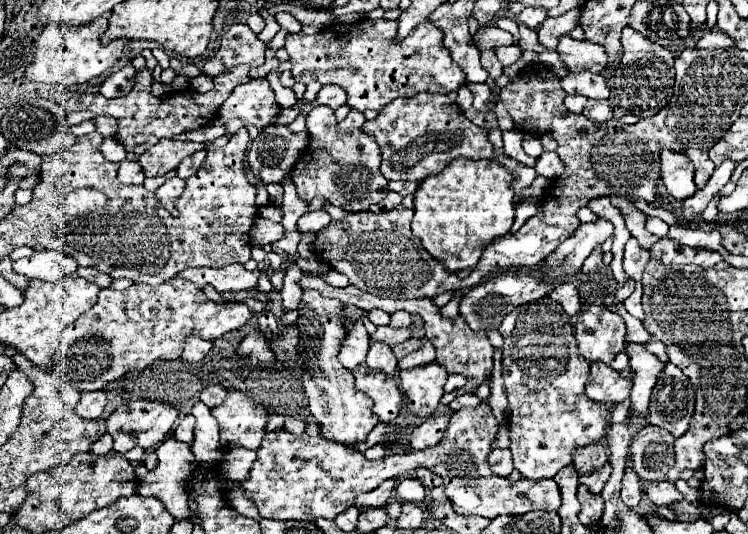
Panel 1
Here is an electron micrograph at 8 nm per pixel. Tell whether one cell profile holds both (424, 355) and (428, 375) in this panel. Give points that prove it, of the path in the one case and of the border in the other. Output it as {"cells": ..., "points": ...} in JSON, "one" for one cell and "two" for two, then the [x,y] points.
{"cells":"two","points":[[401,370],[415,369],[416,367],[423,367],[424,365],[429,365],[430,363],[435,362]]}

